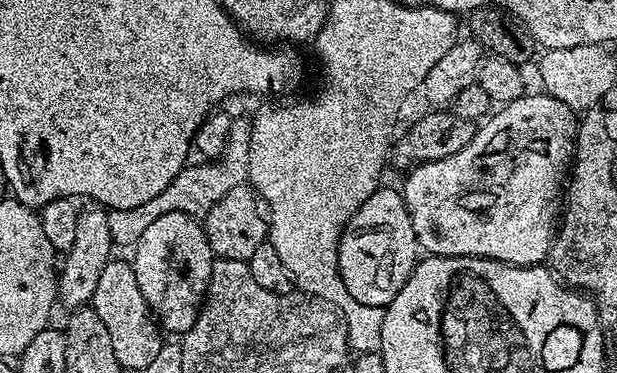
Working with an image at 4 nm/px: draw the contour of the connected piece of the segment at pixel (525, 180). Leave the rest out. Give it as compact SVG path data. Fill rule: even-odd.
M524 93L520 99L514 99L506 104L499 112L496 110L480 126L475 133L475 139L461 149L461 153L453 153L444 159L438 159L432 163L420 163L406 172L407 180L401 186L401 194L409 217L413 221L415 241L420 248L424 247L427 255L444 255L445 257L481 257L482 259L496 259L502 263L512 263L518 267L533 267L542 264L551 254L551 245L557 230L557 216L561 211L561 188L569 175L569 168L573 163L575 154L575 133L577 130L577 115L569 105L555 100L546 93L531 95Z

